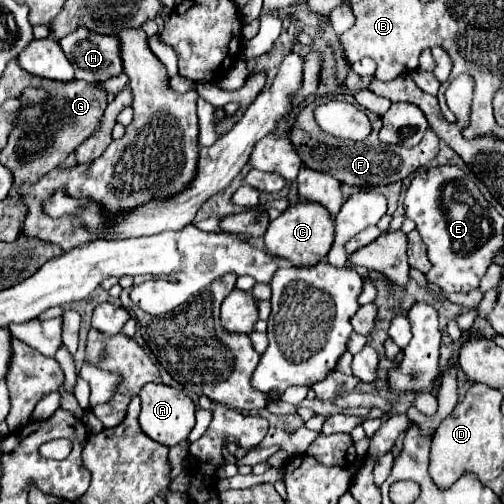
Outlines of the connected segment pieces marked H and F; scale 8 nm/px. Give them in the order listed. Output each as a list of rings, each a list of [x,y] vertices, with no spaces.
[[[73,30],[61,38],[61,48],[69,58],[75,78],[107,80],[121,74],[119,40],[107,34],[93,34],[91,30]]]
[[[315,102],[305,106],[297,114],[297,118],[293,120],[291,142],[297,148],[297,152],[299,152],[299,156],[301,156],[305,166],[309,166],[311,170],[327,172],[333,178],[337,178],[339,182],[345,182],[349,186],[381,186],[381,184],[393,184],[393,182],[405,180],[417,168],[429,164],[439,152],[439,138],[437,138],[437,134],[431,128],[425,132],[423,140],[417,146],[413,146],[413,148],[389,146],[389,144],[379,142],[377,134],[379,134],[381,120],[373,112],[367,112],[367,116],[373,122],[373,132],[371,132],[371,136],[365,142],[349,142],[349,140],[339,140],[339,138],[327,136],[319,128],[319,124],[315,122],[313,108],[315,108]]]

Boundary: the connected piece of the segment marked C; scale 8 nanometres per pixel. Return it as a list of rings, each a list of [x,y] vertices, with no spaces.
[[[297,202],[281,212],[279,218],[269,222],[263,238],[271,256],[275,254],[279,258],[285,258],[293,266],[313,266],[329,252],[335,238],[335,224],[331,214],[325,212],[323,206],[317,206],[317,202]]]

